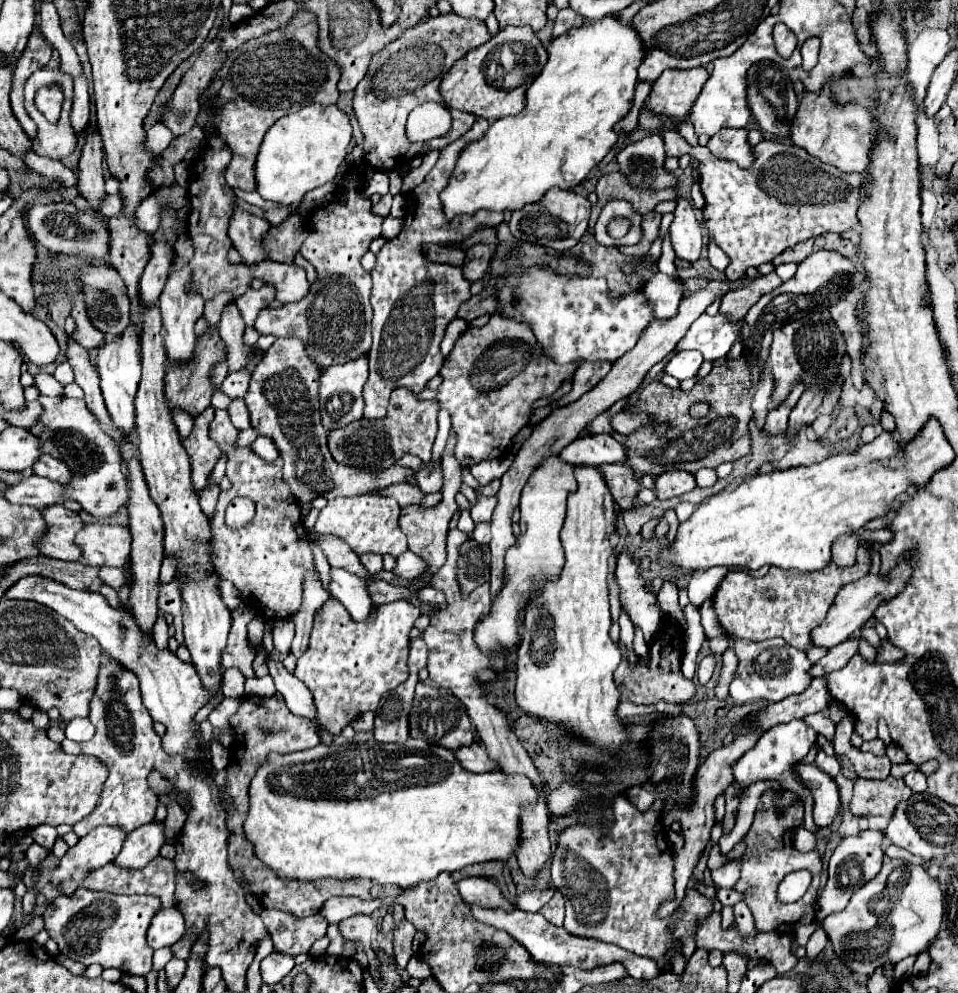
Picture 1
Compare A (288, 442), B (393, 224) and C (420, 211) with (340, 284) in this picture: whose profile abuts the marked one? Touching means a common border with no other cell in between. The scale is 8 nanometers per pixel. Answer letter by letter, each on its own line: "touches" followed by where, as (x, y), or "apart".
A: touches (304, 347)
B: touches (381, 226)
C: touches (372, 313)

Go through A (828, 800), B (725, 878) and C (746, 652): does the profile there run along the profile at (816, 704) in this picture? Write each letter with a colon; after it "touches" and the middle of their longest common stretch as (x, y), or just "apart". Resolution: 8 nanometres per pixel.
A: apart
B: apart
C: touches (790, 694)

